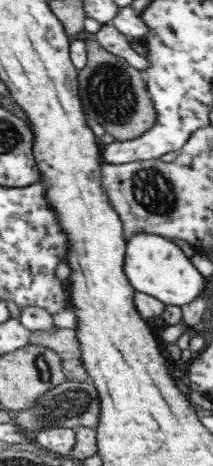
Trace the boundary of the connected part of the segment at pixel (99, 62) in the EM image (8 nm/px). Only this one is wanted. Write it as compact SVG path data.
M84 41L87 52L87 63L80 69L78 80L80 81L80 102L81 107L87 117L98 123L107 135L112 135L114 141L123 142L139 137L143 132L149 131L155 123L155 110L151 105L151 100L146 93L142 77L139 70L126 63L117 61L115 57L101 48L96 41Z

